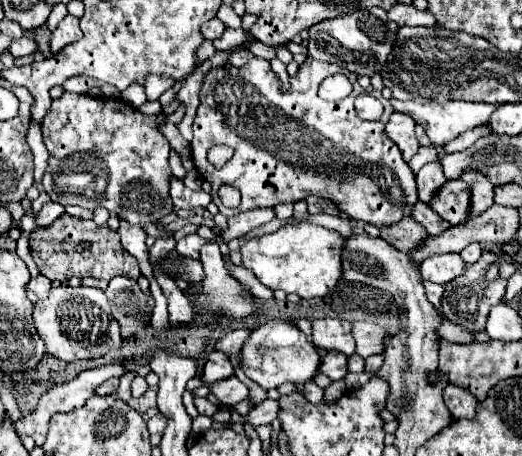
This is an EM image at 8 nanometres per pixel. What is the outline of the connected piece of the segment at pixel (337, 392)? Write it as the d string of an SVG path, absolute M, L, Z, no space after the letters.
M344 379L339 381L333 381L324 392L324 400L327 402L333 402L340 399L346 393L346 385Z

